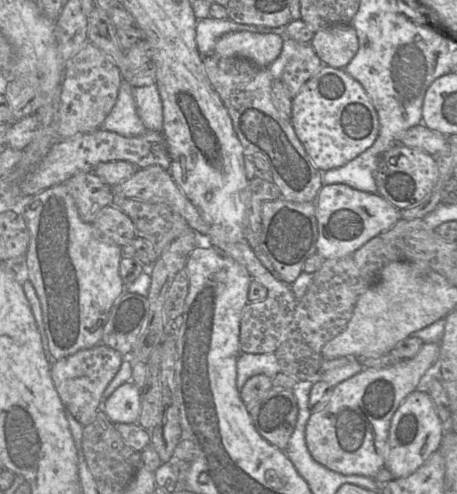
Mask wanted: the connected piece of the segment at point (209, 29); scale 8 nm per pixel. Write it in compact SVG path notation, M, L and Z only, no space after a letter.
M211 16L197 20L196 44L202 56L214 53L217 40L226 33L236 31L250 31L258 33L275 33L281 36L277 27L239 24L229 18L217 19Z

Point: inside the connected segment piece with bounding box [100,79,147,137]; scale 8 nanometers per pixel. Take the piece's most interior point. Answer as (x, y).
(123, 118)

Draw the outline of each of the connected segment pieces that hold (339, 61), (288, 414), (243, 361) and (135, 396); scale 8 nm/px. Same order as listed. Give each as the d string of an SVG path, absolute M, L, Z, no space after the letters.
M351 23L322 28L310 43L324 65L340 69L347 66L359 49L357 33Z
M272 387L249 409L249 414L258 433L271 445L285 451L298 417L293 391Z
M241 353L237 360L236 387L240 392L246 381L255 375L264 374L274 378L280 367L274 353Z
M132 381L119 386L103 402L101 410L114 424L137 423L141 409L141 389Z

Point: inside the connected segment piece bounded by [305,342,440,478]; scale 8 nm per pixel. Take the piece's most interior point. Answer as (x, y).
(349, 435)

